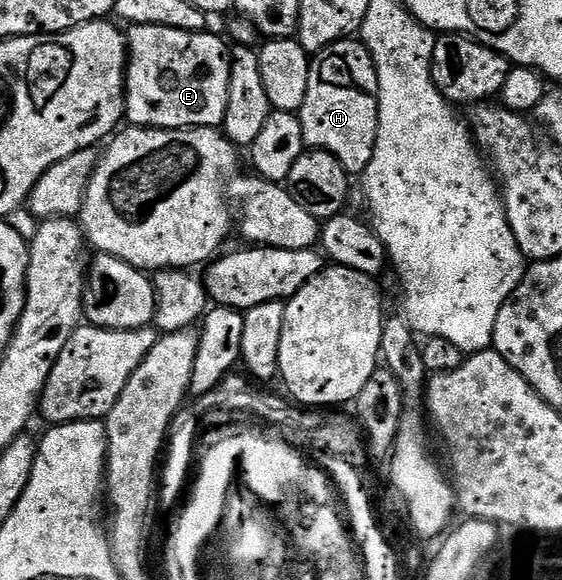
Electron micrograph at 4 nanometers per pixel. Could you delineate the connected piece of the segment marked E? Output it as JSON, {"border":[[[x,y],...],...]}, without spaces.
{"border":[[[143,24],[129,25],[125,33],[126,50],[128,59],[126,62],[126,114],[125,119],[131,125],[139,128],[218,128],[222,123],[224,114],[228,110],[228,78],[230,77],[230,54],[225,39],[213,36],[213,31],[185,32],[184,30],[172,30],[168,26],[144,26]]]}

